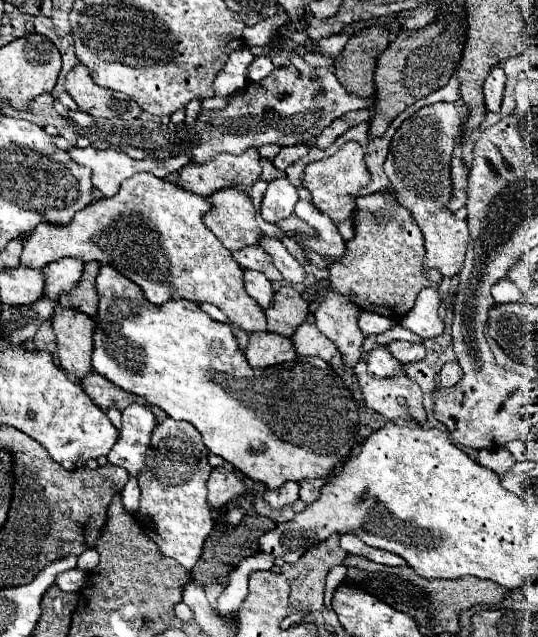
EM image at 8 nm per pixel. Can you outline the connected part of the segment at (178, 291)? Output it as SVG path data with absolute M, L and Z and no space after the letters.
M149 172L135 174L127 178L119 192L111 198L101 198L79 210L69 224L39 224L27 238L21 254L21 264L29 268L43 268L49 262L61 258L79 258L83 262L97 260L101 264L113 266L117 272L133 280L143 288L147 300L153 304L163 304L169 298L191 300L191 302L211 302L223 312L227 312L231 324L245 330L249 336L255 332L267 332L267 320L261 306L257 306L243 288L243 270L235 264L231 252L221 244L221 240L203 224L203 214L209 210L209 202L183 190L167 178L157 178Z

